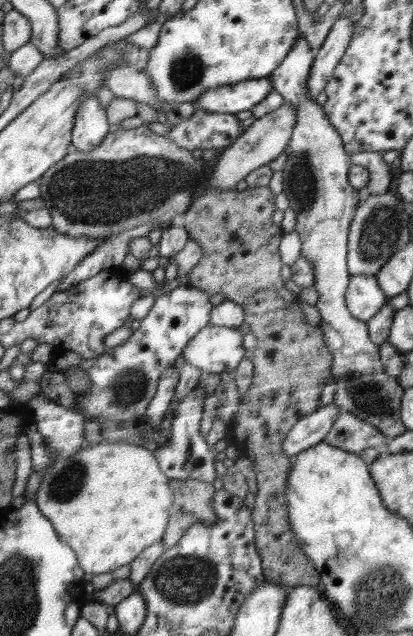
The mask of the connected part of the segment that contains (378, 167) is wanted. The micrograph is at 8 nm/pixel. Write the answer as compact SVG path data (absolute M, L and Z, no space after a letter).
M359 152L351 154L351 165L363 166L369 170L369 182L360 189L363 194L378 195L387 192L391 182L390 164L383 160L383 152Z

